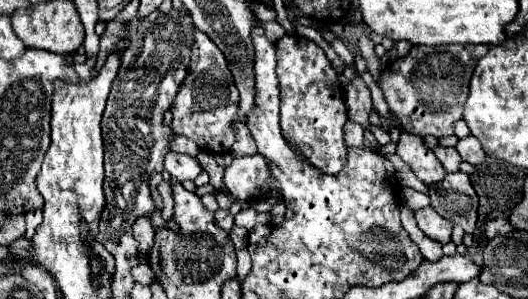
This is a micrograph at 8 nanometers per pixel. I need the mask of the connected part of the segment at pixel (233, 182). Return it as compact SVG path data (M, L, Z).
M263 155L239 157L225 167L225 185L231 195L241 201L259 199L263 193L271 191L269 181L273 179L269 169L269 159Z

